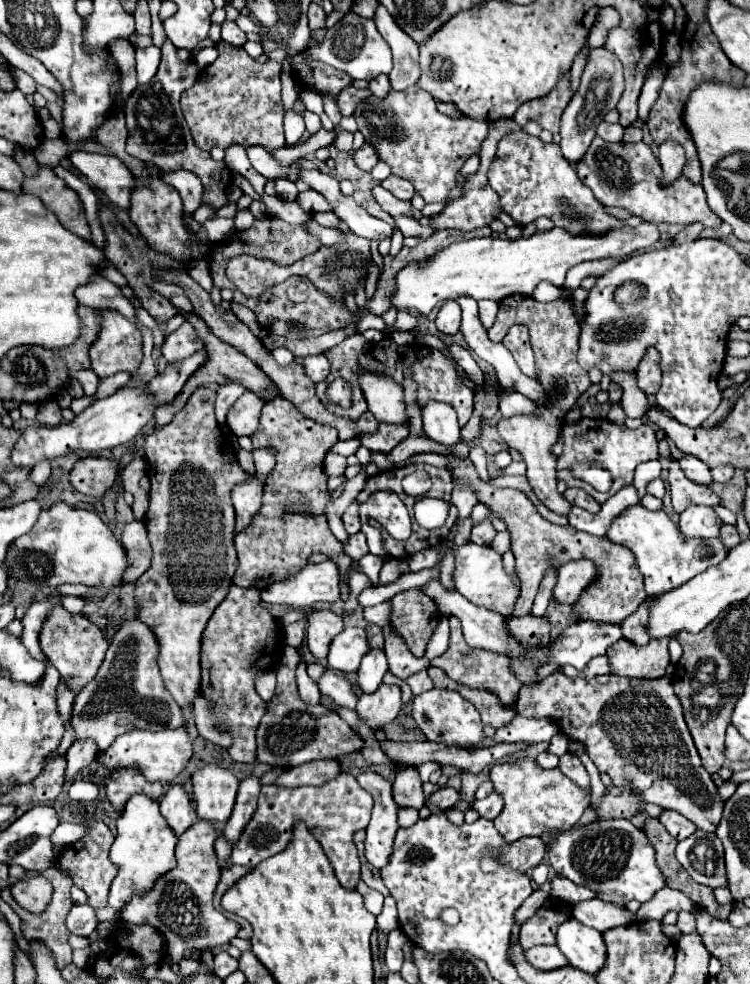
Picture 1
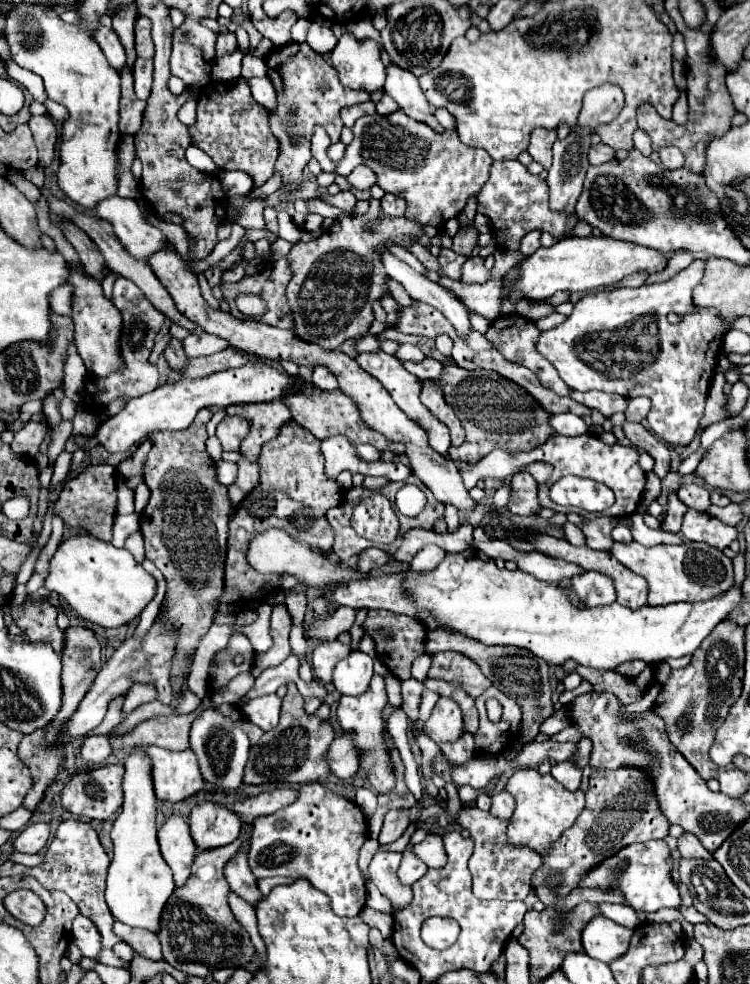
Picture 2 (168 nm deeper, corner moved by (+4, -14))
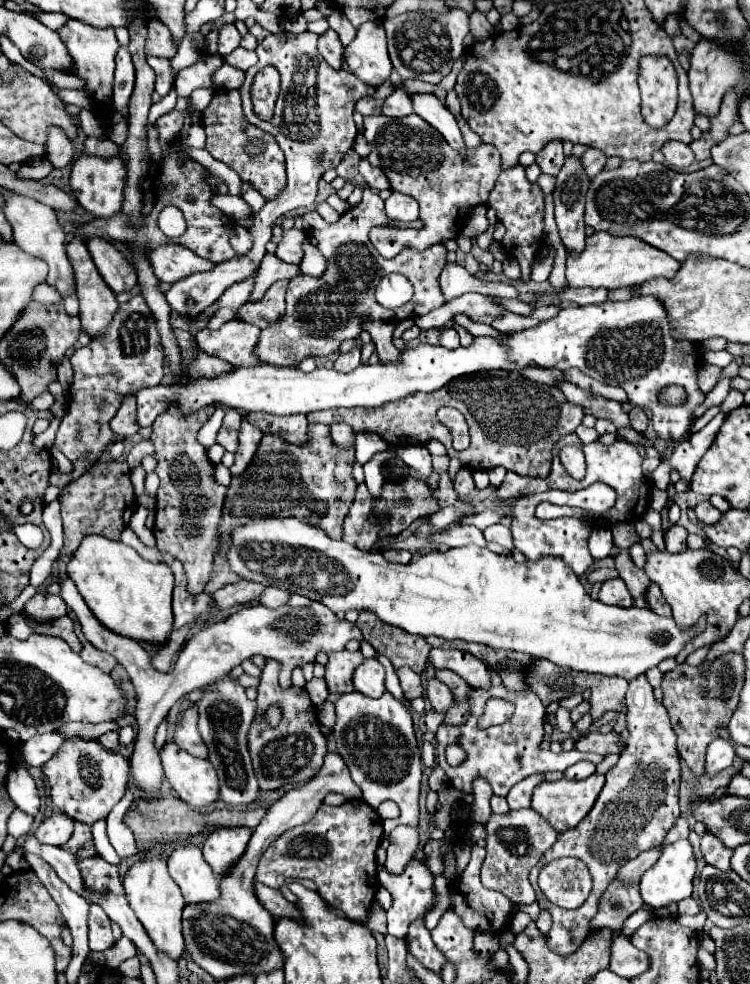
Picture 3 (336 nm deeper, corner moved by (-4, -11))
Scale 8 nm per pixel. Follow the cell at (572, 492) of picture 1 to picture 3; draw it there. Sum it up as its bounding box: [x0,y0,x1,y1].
[614,546,650,606]

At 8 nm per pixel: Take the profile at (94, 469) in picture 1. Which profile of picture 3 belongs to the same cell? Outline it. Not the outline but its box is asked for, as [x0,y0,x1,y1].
[60,462,136,554]

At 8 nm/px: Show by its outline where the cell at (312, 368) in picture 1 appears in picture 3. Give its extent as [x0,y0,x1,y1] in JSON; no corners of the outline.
[334,350,360,372]

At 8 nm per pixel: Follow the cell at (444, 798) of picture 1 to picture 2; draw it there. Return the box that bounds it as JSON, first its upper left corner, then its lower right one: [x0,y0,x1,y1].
[460,807,540,901]

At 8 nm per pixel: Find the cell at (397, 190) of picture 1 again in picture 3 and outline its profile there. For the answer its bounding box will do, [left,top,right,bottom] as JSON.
[384,192,418,222]

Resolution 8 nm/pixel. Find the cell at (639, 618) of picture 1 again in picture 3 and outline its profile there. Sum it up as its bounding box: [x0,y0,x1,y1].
[530,674,680,954]

